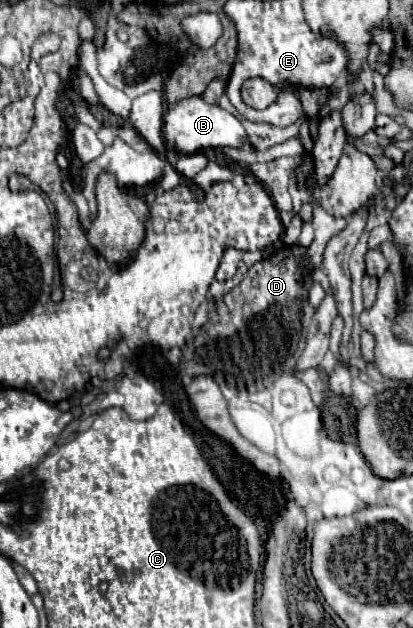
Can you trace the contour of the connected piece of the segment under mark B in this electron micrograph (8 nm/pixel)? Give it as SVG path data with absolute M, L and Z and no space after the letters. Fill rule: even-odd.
M193 95L169 105L163 117L163 135L167 147L177 153L195 153L207 147L243 147L247 143L247 133L241 121L217 103L209 105L203 95Z

